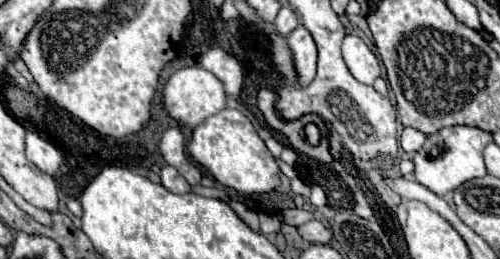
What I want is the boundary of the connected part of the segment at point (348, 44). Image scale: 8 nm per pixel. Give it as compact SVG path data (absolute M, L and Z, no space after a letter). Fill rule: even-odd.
M346 36L342 42L342 56L346 66L350 68L352 76L362 84L374 84L374 80L380 76L380 66L376 54L358 38L358 36Z

